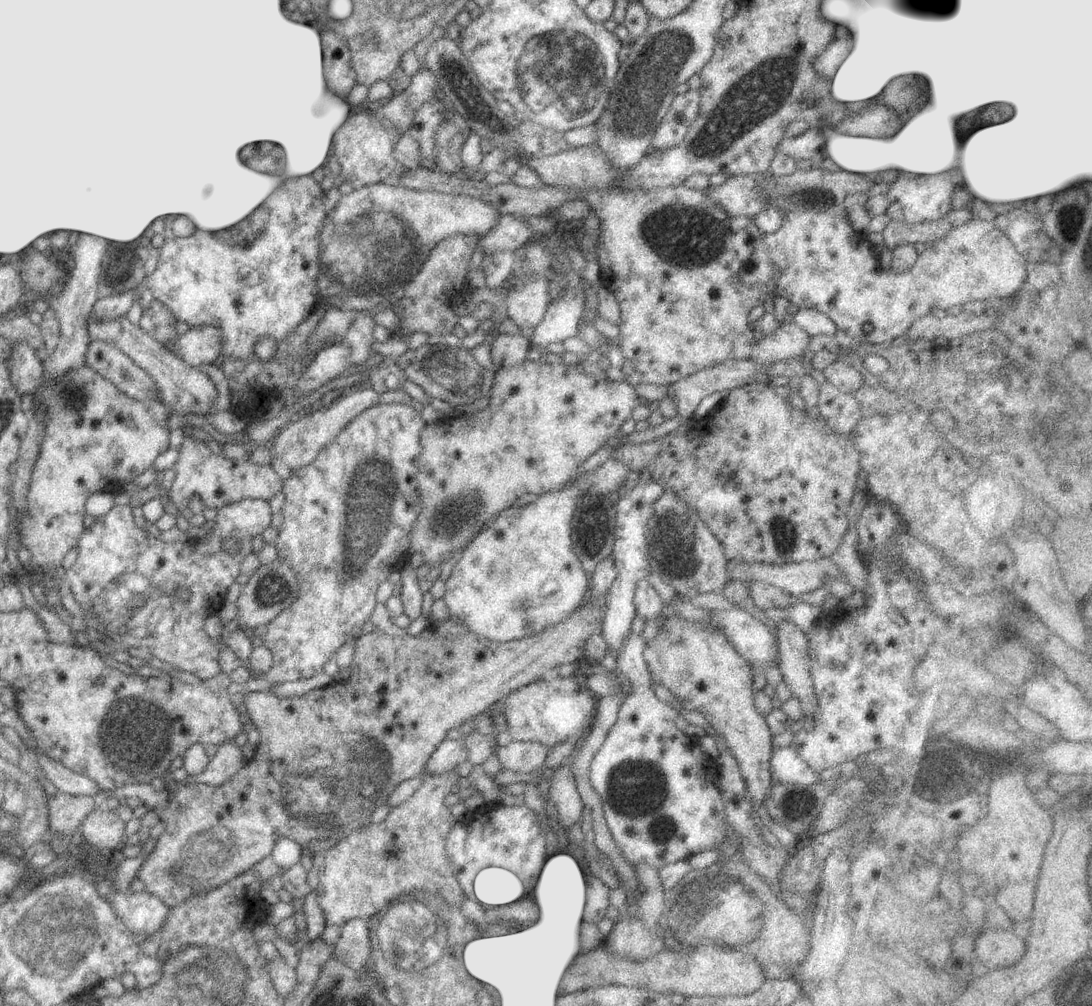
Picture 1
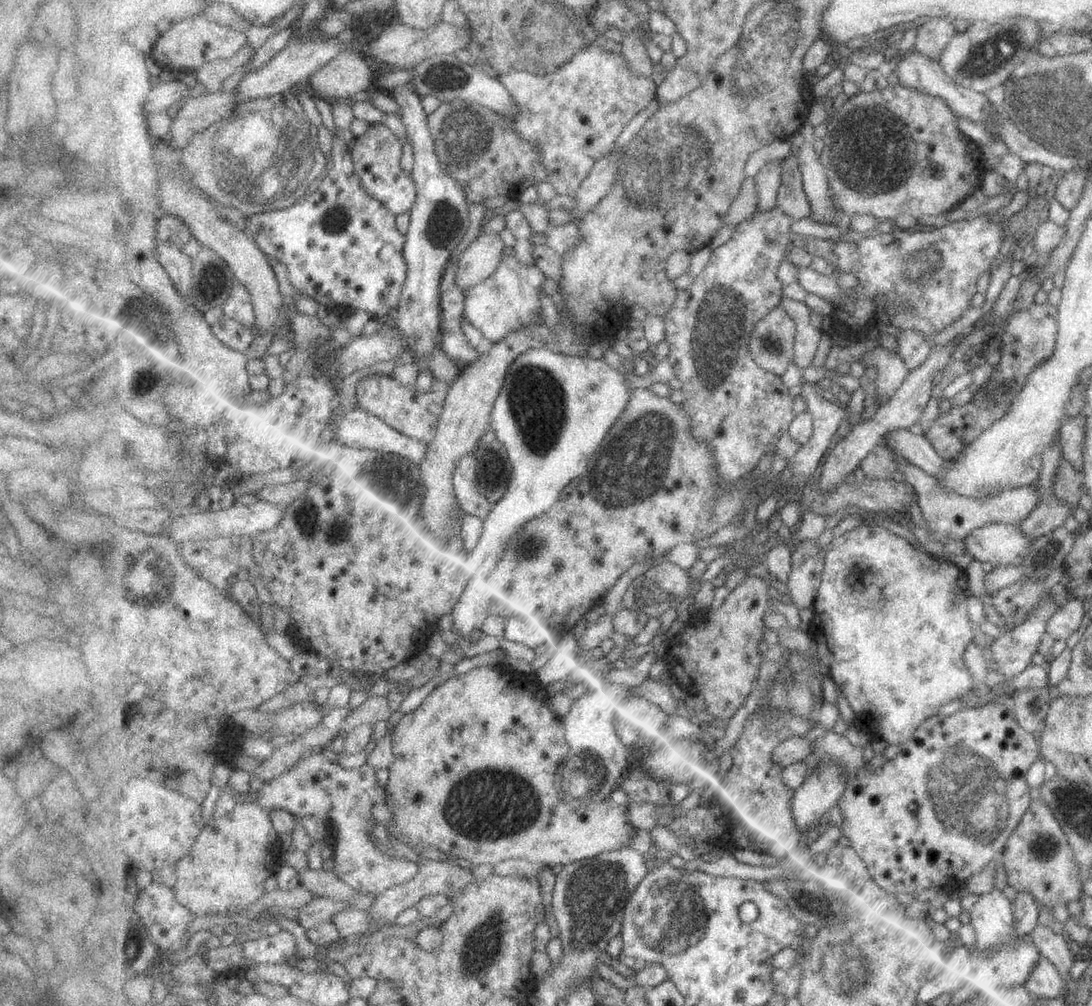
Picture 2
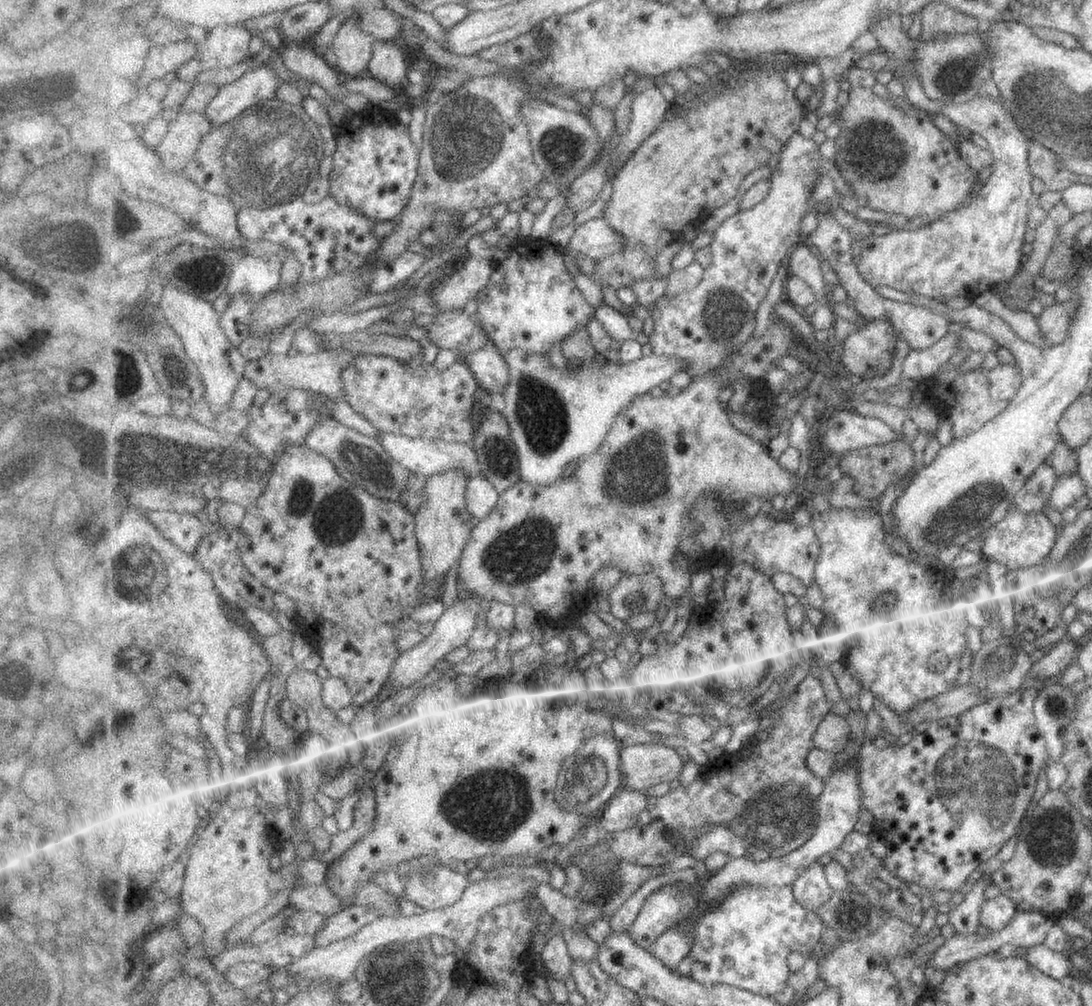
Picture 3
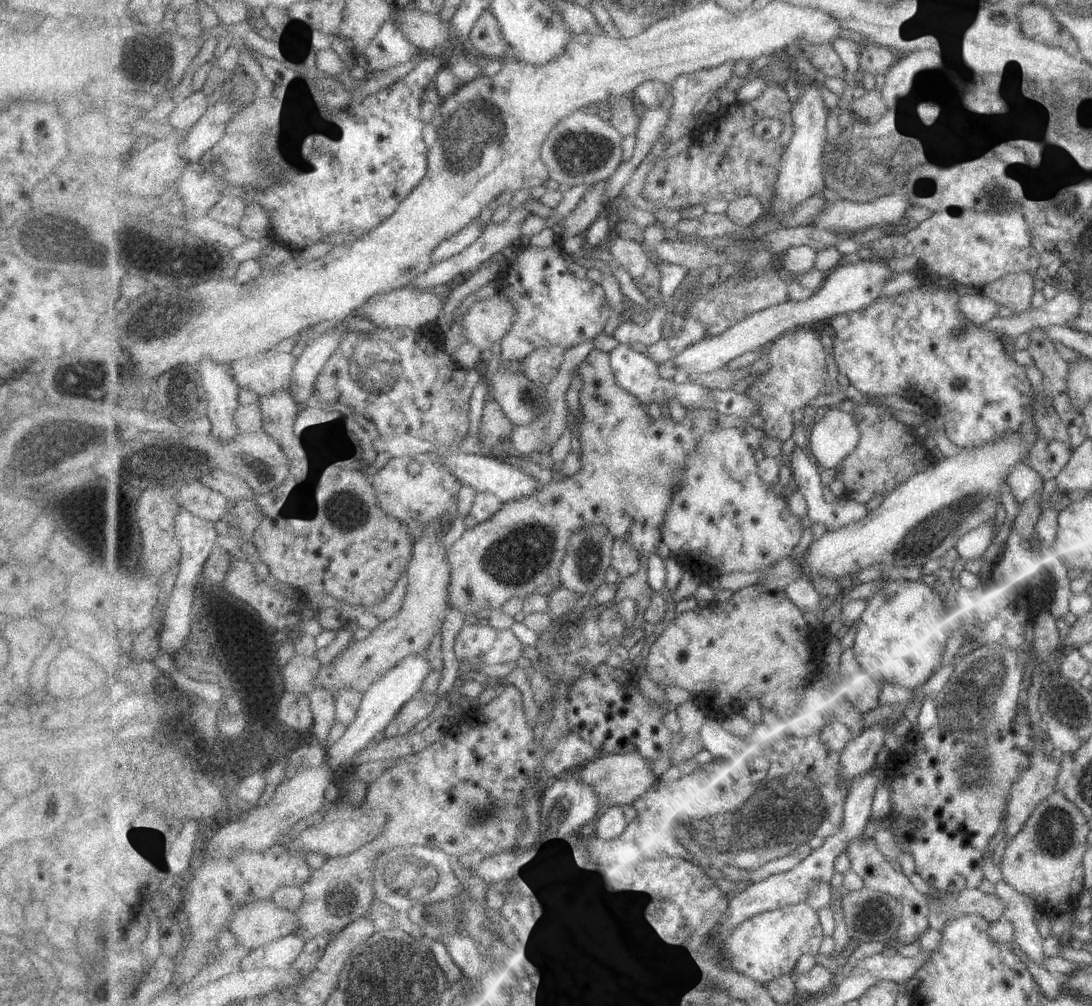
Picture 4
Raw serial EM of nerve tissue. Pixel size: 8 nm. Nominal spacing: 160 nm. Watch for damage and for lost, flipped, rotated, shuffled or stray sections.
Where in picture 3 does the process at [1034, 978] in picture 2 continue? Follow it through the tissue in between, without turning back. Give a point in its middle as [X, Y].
[1054, 964]

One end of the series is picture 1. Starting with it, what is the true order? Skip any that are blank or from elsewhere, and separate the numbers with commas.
1, 2, 3, 4

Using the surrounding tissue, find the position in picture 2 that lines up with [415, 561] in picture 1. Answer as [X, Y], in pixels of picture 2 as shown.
[649, 405]

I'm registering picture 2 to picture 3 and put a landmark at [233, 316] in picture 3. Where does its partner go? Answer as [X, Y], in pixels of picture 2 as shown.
[234, 311]

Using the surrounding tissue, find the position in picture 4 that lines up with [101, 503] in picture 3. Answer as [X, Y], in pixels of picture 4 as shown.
[102, 504]

